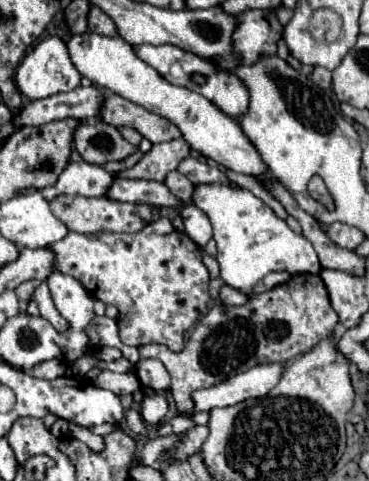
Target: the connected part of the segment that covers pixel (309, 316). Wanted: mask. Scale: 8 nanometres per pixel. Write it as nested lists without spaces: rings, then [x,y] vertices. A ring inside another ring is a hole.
[[[293,275],[287,283],[277,285],[271,291],[265,291],[261,295],[251,297],[245,305],[235,307],[235,305],[215,305],[213,309],[209,309],[203,319],[195,325],[193,333],[189,335],[185,349],[175,353],[169,347],[161,345],[161,343],[149,343],[149,345],[141,345],[139,347],[139,355],[141,359],[159,359],[169,375],[171,375],[171,393],[173,399],[177,401],[177,407],[181,413],[191,415],[193,409],[193,401],[191,401],[191,393],[195,389],[203,389],[203,387],[211,387],[217,385],[219,381],[233,377],[241,371],[247,371],[255,365],[269,365],[269,363],[287,363],[291,359],[295,359],[297,355],[309,351],[315,343],[319,343],[321,339],[329,337],[335,331],[335,325],[339,323],[339,317],[335,315],[331,303],[329,303],[329,295],[327,289],[321,281],[319,275]]]

